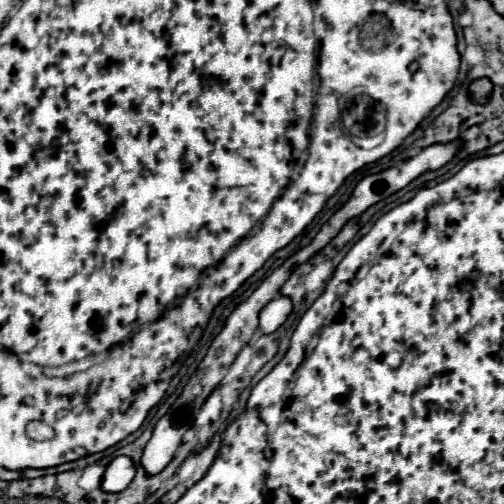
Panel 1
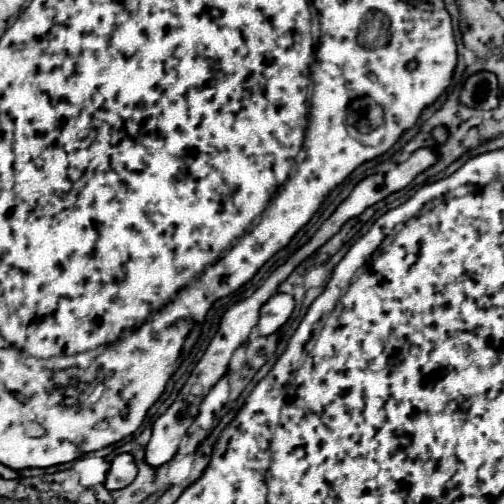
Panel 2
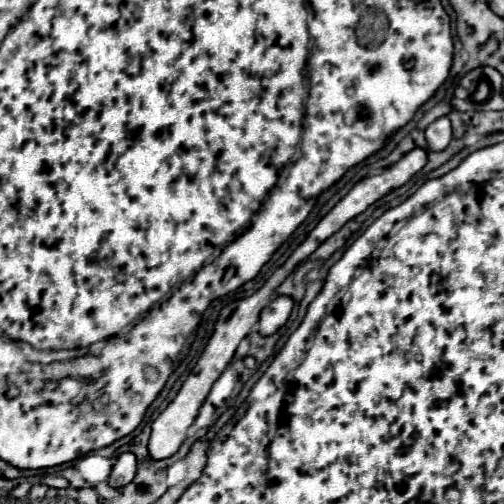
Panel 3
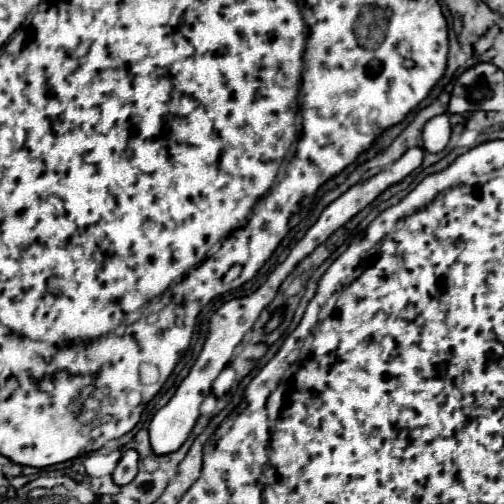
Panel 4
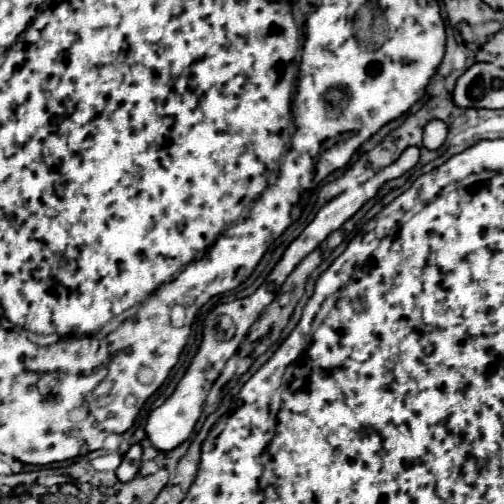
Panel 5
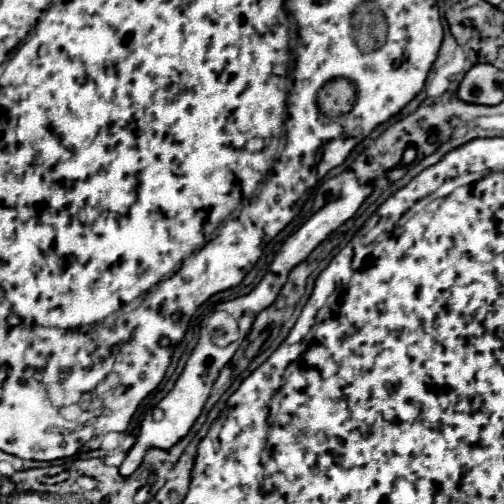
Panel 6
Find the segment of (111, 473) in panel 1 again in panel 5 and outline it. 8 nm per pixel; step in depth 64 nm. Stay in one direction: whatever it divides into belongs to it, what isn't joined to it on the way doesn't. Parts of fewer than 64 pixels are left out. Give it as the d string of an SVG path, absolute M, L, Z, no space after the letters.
M138 444L130 446L130 450L122 458L122 464L116 470L116 476L118 476L120 482L130 482L138 474L140 456L142 456L142 448Z

